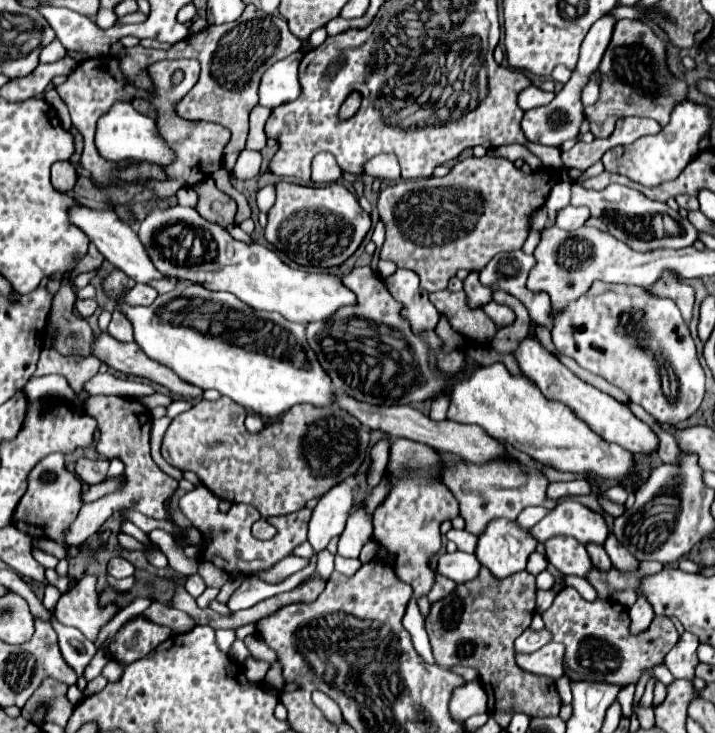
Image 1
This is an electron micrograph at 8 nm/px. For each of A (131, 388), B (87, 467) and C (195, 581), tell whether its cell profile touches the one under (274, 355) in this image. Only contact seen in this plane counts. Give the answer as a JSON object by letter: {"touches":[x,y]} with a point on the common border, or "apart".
{"A":"apart","B":"apart","C":"apart"}

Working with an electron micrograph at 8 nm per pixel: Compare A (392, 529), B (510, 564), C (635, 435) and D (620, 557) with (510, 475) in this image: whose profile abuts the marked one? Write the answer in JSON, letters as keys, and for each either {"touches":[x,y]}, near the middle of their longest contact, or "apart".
{"A":{"touches":[449,488]},"B":{"touches":[496,518]},"C":"apart","D":"apart"}

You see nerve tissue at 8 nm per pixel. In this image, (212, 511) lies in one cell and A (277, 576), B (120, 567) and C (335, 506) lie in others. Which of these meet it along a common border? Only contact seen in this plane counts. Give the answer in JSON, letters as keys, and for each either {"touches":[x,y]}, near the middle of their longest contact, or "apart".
{"A":{"touches":[273,565]},"B":"apart","C":{"touches":[307,524]}}

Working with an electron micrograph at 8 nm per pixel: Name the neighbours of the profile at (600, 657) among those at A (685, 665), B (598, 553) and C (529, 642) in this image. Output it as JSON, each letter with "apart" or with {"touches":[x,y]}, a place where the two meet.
{"A":{"touches":[670,648]},"B":{"touches":[602,571]},"C":{"touches":[549,632]}}

